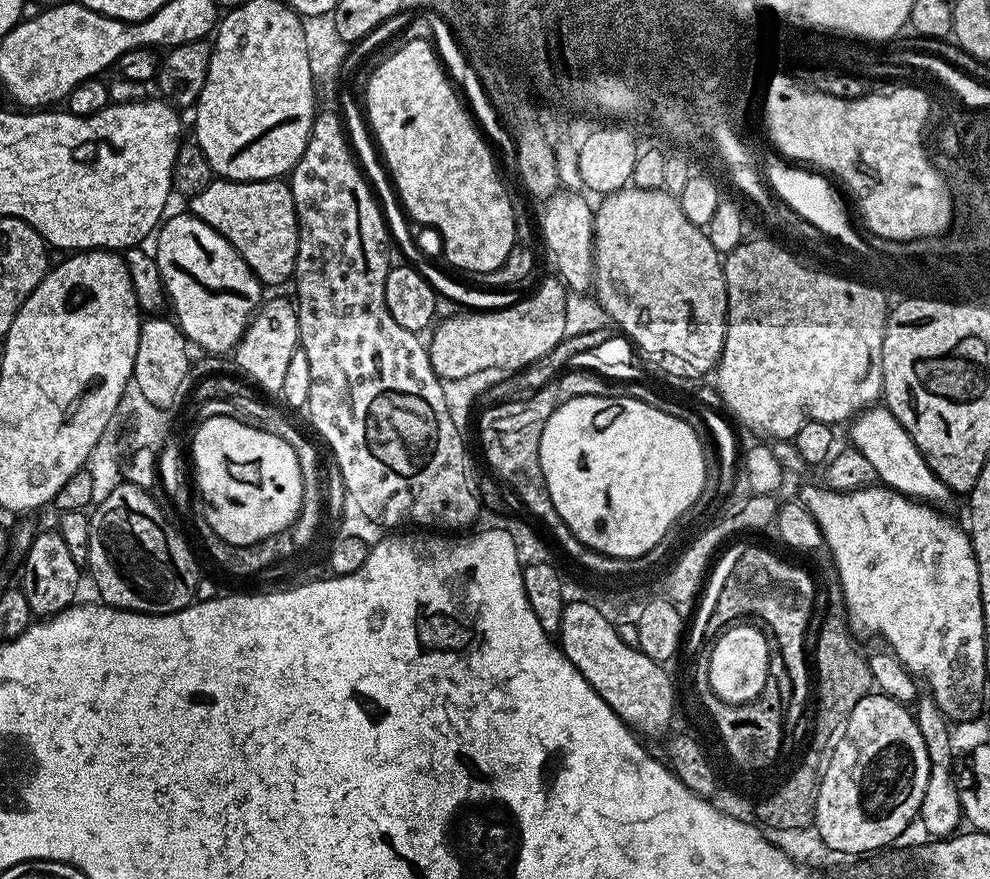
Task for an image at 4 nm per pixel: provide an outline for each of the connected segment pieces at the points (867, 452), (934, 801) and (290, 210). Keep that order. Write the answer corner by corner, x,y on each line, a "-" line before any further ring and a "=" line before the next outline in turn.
873,406
864,409
851,421
851,447
866,456
867,461
874,466
879,483
893,488
904,496
913,497
921,502
931,502
933,505
943,505
943,500
950,496
950,489
940,481
930,470
926,458
914,446
910,434
894,418
894,414
887,406
=
927,690
921,691
915,700
914,715
918,730
922,734
922,742
926,742
926,754
930,762
926,794
922,798
918,820
919,823
924,823
925,830
932,838
947,838
961,827
959,824
962,824
958,776
956,780
955,774
952,773
952,732
948,729
950,721
938,706
938,702
934,702
931,692
=
213,179
206,190
190,197
191,215
196,216
206,226
221,232
234,246
234,250
244,259
246,266
260,279
261,285
284,284
293,279
300,245
300,223
296,217
296,207
291,187
283,179
275,180
226,180

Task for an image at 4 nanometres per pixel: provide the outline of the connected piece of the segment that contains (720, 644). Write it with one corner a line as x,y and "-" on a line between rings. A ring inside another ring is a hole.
744,623
725,627
715,637
716,645
713,646
712,653
706,657
710,674
710,690
727,704
749,704
759,696
770,679
770,672
768,672
769,637
759,627
751,628
750,625

